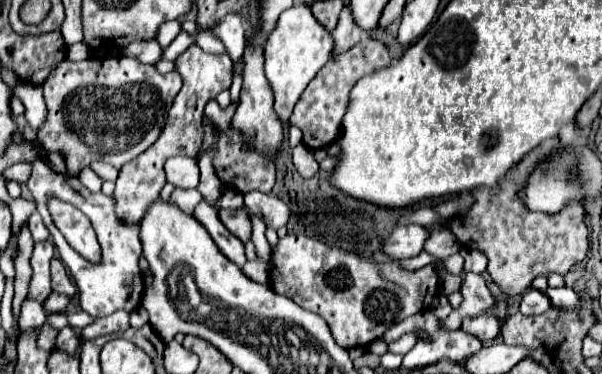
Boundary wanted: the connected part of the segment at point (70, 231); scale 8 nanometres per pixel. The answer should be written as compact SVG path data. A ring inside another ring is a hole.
M49 200L49 212L65 236L65 240L85 258L91 262L101 260L101 246L97 242L97 234L91 222L83 213L69 203L61 200Z

